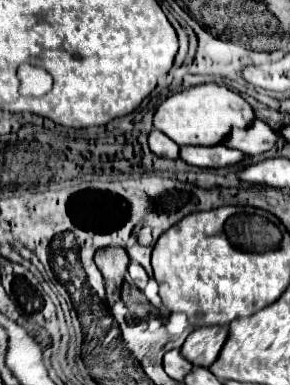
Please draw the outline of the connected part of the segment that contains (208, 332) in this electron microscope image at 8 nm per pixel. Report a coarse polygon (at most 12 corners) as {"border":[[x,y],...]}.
{"border":[[228,326],[198,328],[186,338],[182,354],[208,368],[218,358]]}

